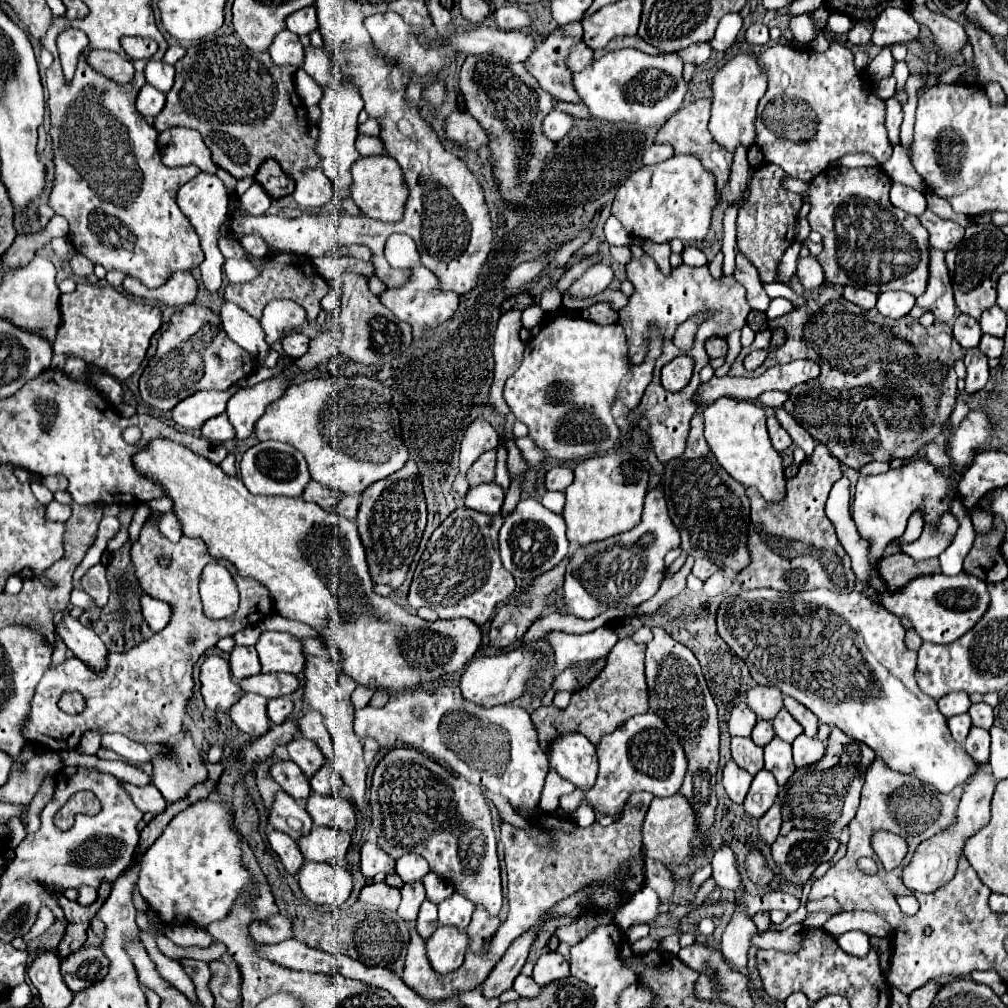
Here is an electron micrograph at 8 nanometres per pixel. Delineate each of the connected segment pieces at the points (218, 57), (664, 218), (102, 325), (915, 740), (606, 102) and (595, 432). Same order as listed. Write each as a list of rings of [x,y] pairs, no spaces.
[[[235,34],[203,40],[187,48],[185,56],[175,64],[175,84],[167,94],[165,108],[155,116],[153,126],[157,132],[165,132],[173,126],[199,130],[203,142],[213,154],[213,162],[237,180],[255,176],[259,164],[267,158],[275,158],[283,172],[297,176],[303,168],[315,168],[319,164],[319,156],[315,150],[317,140],[309,136],[305,104],[295,92],[295,72],[297,66],[275,66],[269,52],[249,50]]]
[[[673,156],[661,164],[643,166],[641,170],[633,172],[629,180],[617,190],[617,196],[613,200],[611,212],[621,220],[629,236],[651,240],[651,242],[669,242],[671,238],[681,240],[703,240],[709,222],[711,222],[711,210],[717,206],[717,192],[715,192],[715,180],[701,162],[695,156]]]
[[[79,282],[73,294],[61,294],[61,330],[57,330],[55,354],[73,352],[87,364],[111,374],[115,380],[125,380],[141,366],[151,336],[161,328],[161,310],[149,302],[137,302],[111,286],[95,286]]]
[[[825,588],[789,594],[777,590],[741,590],[739,594],[725,596],[715,622],[725,644],[749,664],[749,672],[757,684],[779,688],[783,694],[807,706],[819,722],[837,726],[851,738],[865,742],[889,768],[913,774],[939,792],[951,792],[975,772],[977,762],[951,738],[937,702],[923,694],[915,682],[917,652],[905,648],[901,620],[881,604],[863,598],[859,590],[847,594]]]
[[[623,48],[595,60],[591,68],[575,74],[575,90],[591,116],[605,122],[627,122],[643,128],[661,126],[679,112],[689,82],[683,80],[683,60],[677,54],[649,56]]]
[[[555,310],[555,312],[551,312],[551,314],[545,318],[545,322],[543,322],[539,334],[537,334],[537,336],[529,342],[529,346],[525,348],[525,358],[523,358],[521,366],[519,366],[517,372],[507,380],[507,384],[505,384],[505,400],[507,400],[507,404],[511,406],[511,410],[513,410],[513,414],[517,416],[517,420],[521,420],[521,422],[525,422],[525,424],[529,426],[529,438],[533,438],[539,448],[545,448],[551,458],[557,458],[557,460],[579,460],[579,458],[585,458],[585,456],[605,454],[609,448],[613,448],[613,446],[619,442],[621,430],[619,430],[619,426],[613,422],[609,408],[611,408],[615,396],[619,396],[619,390],[623,388],[623,384],[629,382],[629,372],[631,372],[629,366],[631,366],[631,364],[629,364],[629,358],[627,358],[625,332],[623,332],[623,328],[621,328],[619,324],[601,326],[601,324],[591,322],[591,320],[583,320],[581,316],[563,316],[559,310]]]

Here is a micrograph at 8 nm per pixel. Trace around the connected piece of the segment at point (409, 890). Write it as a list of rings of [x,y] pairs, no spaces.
[[[413,882],[413,884],[403,884],[401,888],[401,906],[397,910],[397,914],[403,918],[403,920],[415,920],[417,918],[417,912],[419,912],[419,906],[421,902],[425,900],[425,888],[423,888],[423,882]]]

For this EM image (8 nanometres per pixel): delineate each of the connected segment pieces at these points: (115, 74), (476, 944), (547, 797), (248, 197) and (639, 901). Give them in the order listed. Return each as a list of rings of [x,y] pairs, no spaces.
[[[91,50],[87,61],[98,73],[125,85],[134,77],[134,67],[131,61],[109,50]]]
[[[475,908],[473,920],[467,926],[467,934],[473,938],[473,942],[471,942],[473,952],[485,954],[489,940],[493,938],[493,932],[497,932],[499,926],[501,926],[499,916],[489,916],[489,912],[485,912],[483,908]]]
[[[549,770],[547,778],[545,778],[545,786],[543,786],[543,792],[541,792],[541,802],[539,806],[545,810],[545,812],[555,812],[557,806],[559,806],[559,798],[563,794],[571,794],[575,790],[575,786],[561,778],[555,770]]]
[[[253,182],[253,184],[249,186],[249,190],[241,196],[241,204],[243,204],[243,208],[245,208],[249,214],[257,216],[257,214],[265,214],[265,210],[267,210],[269,204],[271,204],[271,198],[269,198],[269,194],[261,188],[261,184]]]
[[[643,886],[639,892],[635,892],[631,896],[629,902],[625,902],[617,914],[615,914],[615,924],[621,930],[627,930],[633,924],[653,924],[653,920],[657,918],[657,908],[659,908],[659,896],[653,888]]]

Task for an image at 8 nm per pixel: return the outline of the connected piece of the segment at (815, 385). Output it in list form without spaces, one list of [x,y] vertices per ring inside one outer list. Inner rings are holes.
[[[797,276],[789,280],[789,288],[807,304],[795,306],[795,312],[789,312],[789,316],[769,320],[767,330],[757,332],[753,344],[741,350],[729,376],[761,376],[771,366],[801,358],[819,364],[821,376],[791,388],[783,408],[819,444],[825,444],[841,464],[855,470],[873,460],[889,462],[893,458],[913,458],[917,450],[935,440],[941,434],[941,424],[953,412],[957,392],[957,374],[953,366],[963,358],[963,348],[955,340],[949,346],[939,342],[945,324],[923,328],[911,316],[891,320],[875,308],[863,310],[845,300],[831,284],[821,284],[805,292]],[[777,326],[787,332],[787,342],[771,350],[769,358],[755,372],[745,370],[743,358],[757,348],[767,348],[771,332]],[[865,360],[867,368],[859,368]]]

